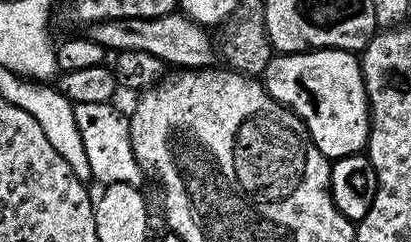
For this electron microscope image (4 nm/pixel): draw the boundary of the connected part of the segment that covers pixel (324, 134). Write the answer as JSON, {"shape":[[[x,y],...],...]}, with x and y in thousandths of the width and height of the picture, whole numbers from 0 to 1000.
{"shape":[[[793,202],[674,219],[642,285],[640,339],[645,376],[659,384],[669,417],[679,417],[691,442],[706,442],[737,496],[776,632],[793,640],[800,661],[832,657],[891,620],[898,583],[898,405],[888,380],[878,248],[861,215]]]}

